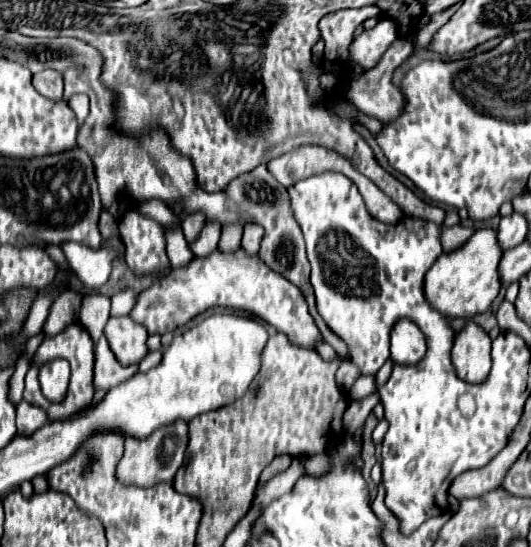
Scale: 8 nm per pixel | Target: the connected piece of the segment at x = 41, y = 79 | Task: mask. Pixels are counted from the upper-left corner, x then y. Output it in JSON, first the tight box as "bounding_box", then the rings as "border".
{"bounding_box":[32,69,63,100],"border":[[[46,69],[36,73],[32,77],[35,89],[42,95],[53,100],[63,98],[63,79],[62,74],[54,69]]]}

